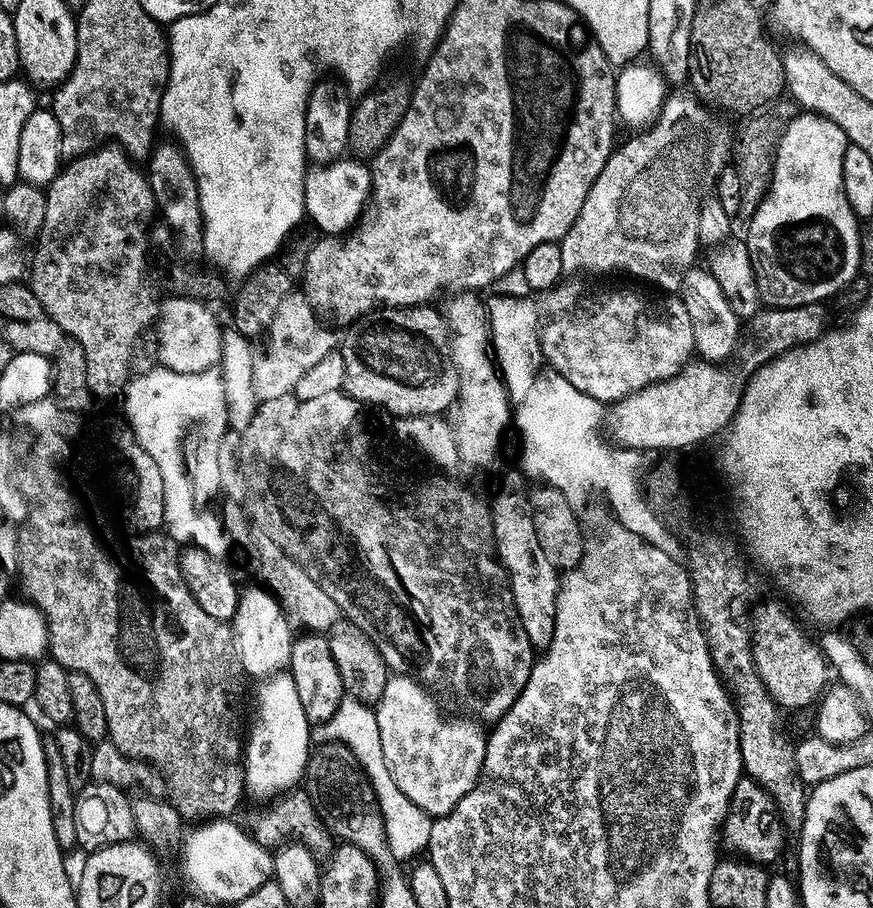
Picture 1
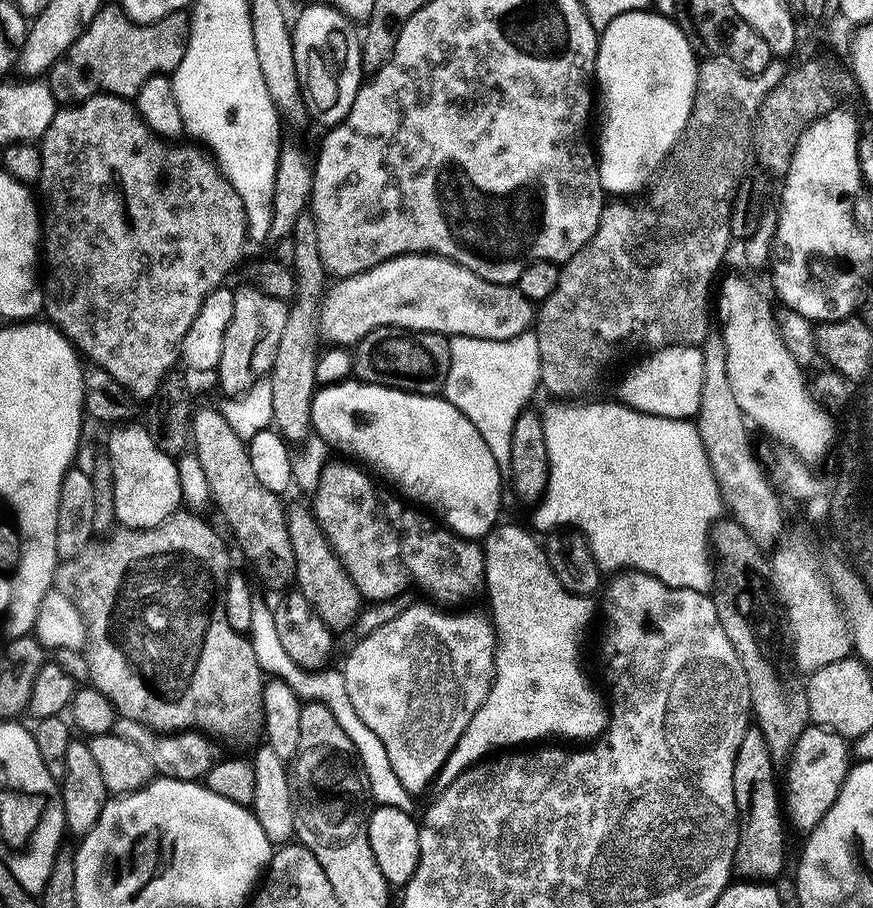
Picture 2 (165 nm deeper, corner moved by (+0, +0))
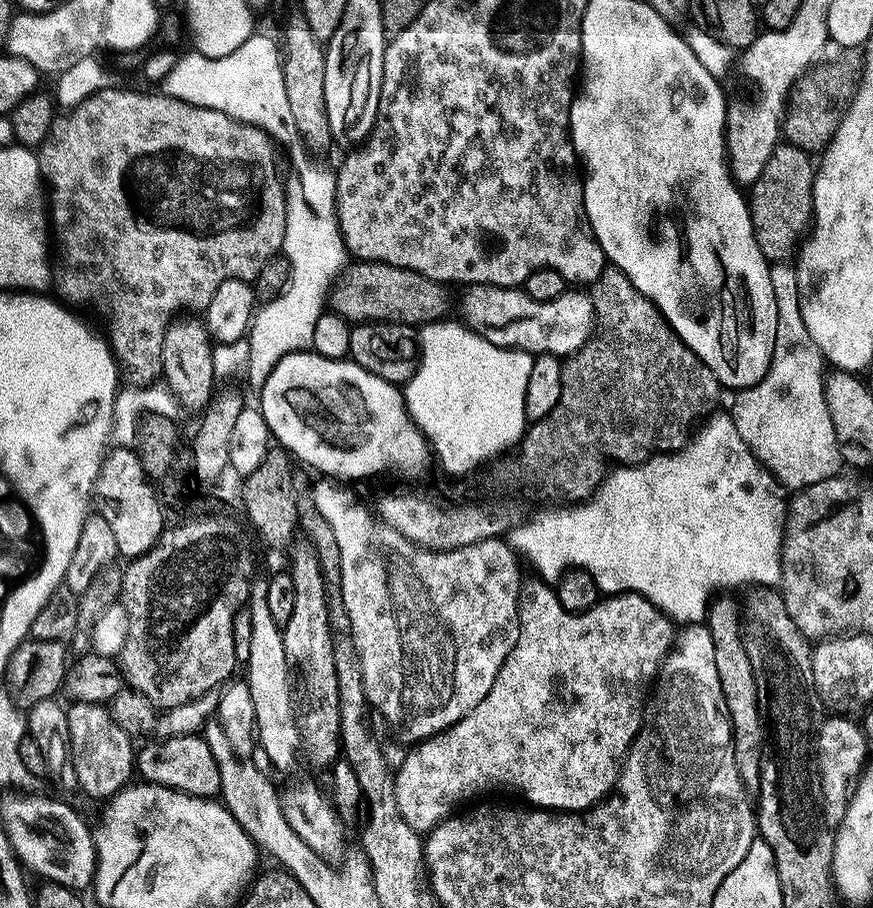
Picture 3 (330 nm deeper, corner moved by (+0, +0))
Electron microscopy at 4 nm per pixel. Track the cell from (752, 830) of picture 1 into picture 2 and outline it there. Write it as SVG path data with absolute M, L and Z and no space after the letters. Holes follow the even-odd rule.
M809 726L798 738L788 764L788 777L783 777L786 789L786 816L798 831L811 834L812 831L830 814L848 774L854 767L854 753L849 741L829 728ZM789 763L789 764L788 764Z

